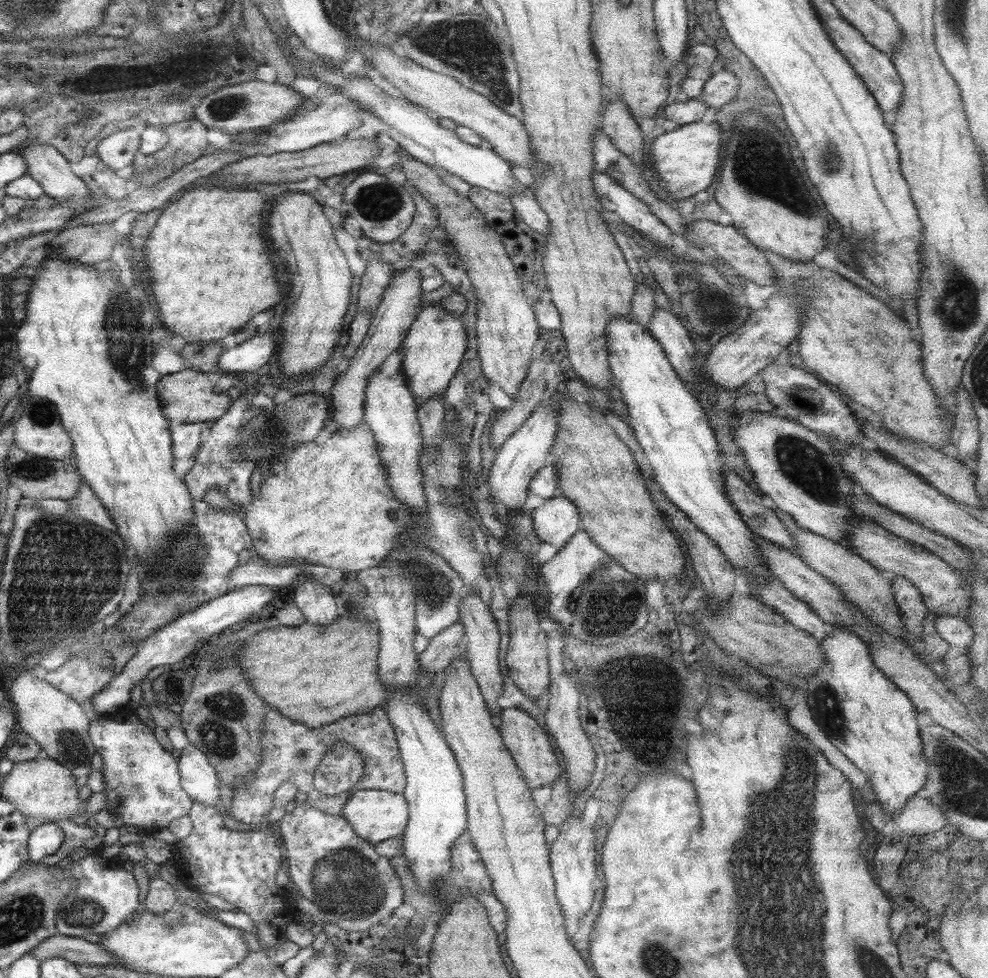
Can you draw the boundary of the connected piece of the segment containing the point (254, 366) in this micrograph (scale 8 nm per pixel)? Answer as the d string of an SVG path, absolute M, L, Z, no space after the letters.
M272 334L255 336L248 341L222 352L219 368L226 373L256 372L274 356L276 344Z

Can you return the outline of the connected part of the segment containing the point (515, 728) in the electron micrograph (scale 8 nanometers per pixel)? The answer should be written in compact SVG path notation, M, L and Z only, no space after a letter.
M513 707L502 709L499 716L499 726L503 744L514 758L517 768L523 773L523 778L532 792L535 789L553 785L561 776L560 756L553 745L545 727L540 725L528 712Z

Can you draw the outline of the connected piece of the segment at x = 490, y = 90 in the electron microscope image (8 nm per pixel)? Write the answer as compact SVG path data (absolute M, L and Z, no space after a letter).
M460 13L444 20L442 28L426 26L426 30L412 28L398 36L396 42L406 51L409 60L431 72L457 80L470 90L491 100L498 108L522 120L522 103L519 101L520 77L508 44L494 22L486 15Z

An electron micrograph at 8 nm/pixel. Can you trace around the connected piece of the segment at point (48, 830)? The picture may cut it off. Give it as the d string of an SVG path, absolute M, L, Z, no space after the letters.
M56 823L38 826L28 839L26 857L30 863L38 863L42 858L52 856L60 848L63 840L63 831Z

